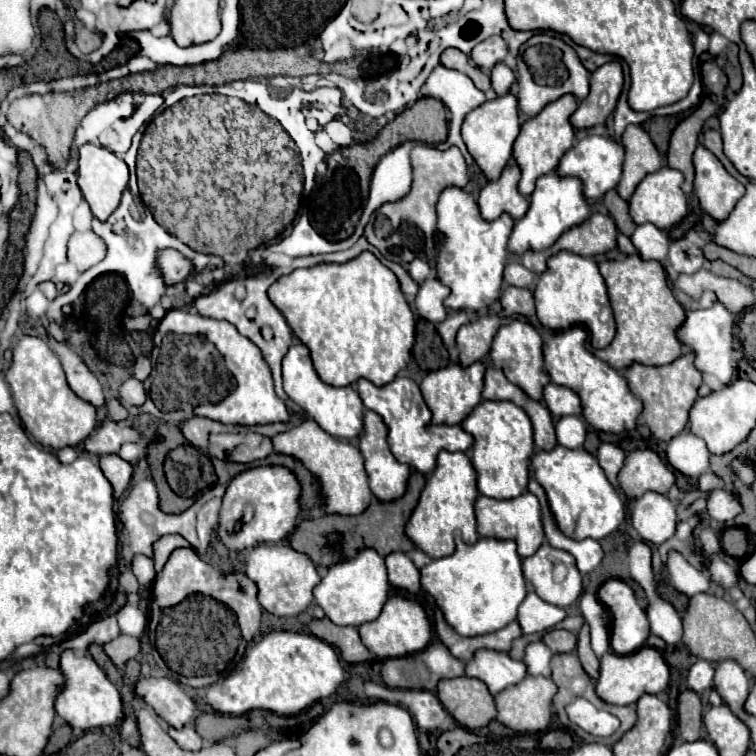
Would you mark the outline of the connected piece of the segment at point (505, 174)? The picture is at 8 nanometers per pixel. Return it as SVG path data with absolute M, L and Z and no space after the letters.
M508 162L508 166L502 170L500 178L494 182L488 182L480 196L478 196L478 208L480 216L484 220L496 220L500 214L510 214L514 220L520 220L528 210L528 200L518 192L518 180L520 180L520 168L516 162Z

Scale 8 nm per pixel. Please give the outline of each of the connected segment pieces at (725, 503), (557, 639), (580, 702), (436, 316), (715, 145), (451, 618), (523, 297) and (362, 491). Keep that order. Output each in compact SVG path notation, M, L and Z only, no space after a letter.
M716 488L708 496L708 516L712 516L718 522L730 522L742 512L742 506L738 502L738 496L734 492L728 492L724 488Z
M550 630L544 634L544 644L552 652L574 652L578 638L568 630Z
M574 698L566 706L566 712L574 724L578 724L592 736L610 736L620 726L620 720L616 716L606 710L598 710L584 698Z
M436 276L426 278L420 284L420 290L416 294L416 310L422 318L426 318L432 324L438 324L446 318L444 298L450 294L450 288L446 288Z
M706 130L704 132L704 140L702 140L702 144L722 162L722 166L732 174L732 176L736 176L738 178L738 172L732 168L732 164L730 164L730 160L724 156L724 152L722 152L722 136L720 136L720 132L716 132L716 130Z
M480 538L476 544L458 542L456 552L420 568L420 586L428 592L438 608L444 614L444 620L460 634L460 636L482 636L486 632L494 632L504 628L506 624L516 620L518 606L526 598L526 580L522 576L520 556L516 554L514 540L498 540L498 538Z
M516 286L504 288L500 296L500 304L502 304L502 316L520 314L520 316L532 318L536 314L534 296L528 288L516 288Z
M304 420L302 424L274 436L272 442L274 442L276 452L294 456L296 460L304 464L304 468L312 472L312 476L318 478L320 490L324 496L326 514L356 516L368 508L372 492L368 488L368 474L364 470L364 458L354 444L336 440L328 432L324 432L314 420Z

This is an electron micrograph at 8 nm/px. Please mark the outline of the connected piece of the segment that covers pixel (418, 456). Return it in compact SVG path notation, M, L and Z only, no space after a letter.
M398 376L392 382L384 386L374 386L370 380L358 380L356 390L360 392L364 406L368 410L374 410L386 420L386 426L390 428L390 450L394 452L398 462L404 462L412 468L416 468L420 474L430 474L436 468L436 456L440 450L448 452L466 452L472 448L474 438L462 430L462 426L430 426L430 410L426 408L426 402L420 394L420 388L414 380Z

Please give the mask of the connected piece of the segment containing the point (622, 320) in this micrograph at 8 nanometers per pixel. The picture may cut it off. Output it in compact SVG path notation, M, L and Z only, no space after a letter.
M638 254L626 256L626 260L610 260L600 264L600 272L606 280L608 298L616 318L616 336L610 346L598 350L596 356L616 370L624 370L630 364L662 366L674 362L682 352L682 344L676 338L676 328L684 320L684 310L672 296L660 262L646 262Z

